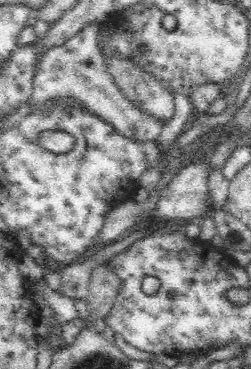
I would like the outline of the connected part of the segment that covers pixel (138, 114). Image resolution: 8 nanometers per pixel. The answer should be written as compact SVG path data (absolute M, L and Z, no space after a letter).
M93 24L78 31L60 46L46 47L38 38L33 43L29 43L28 47L35 50L34 90L29 103L31 113L46 110L45 105L52 98L72 96L80 98L85 107L95 116L109 122L121 137L137 144L157 140L162 125L149 114L143 114L139 108L131 105L115 86L111 75L105 72L105 60L101 55Z

